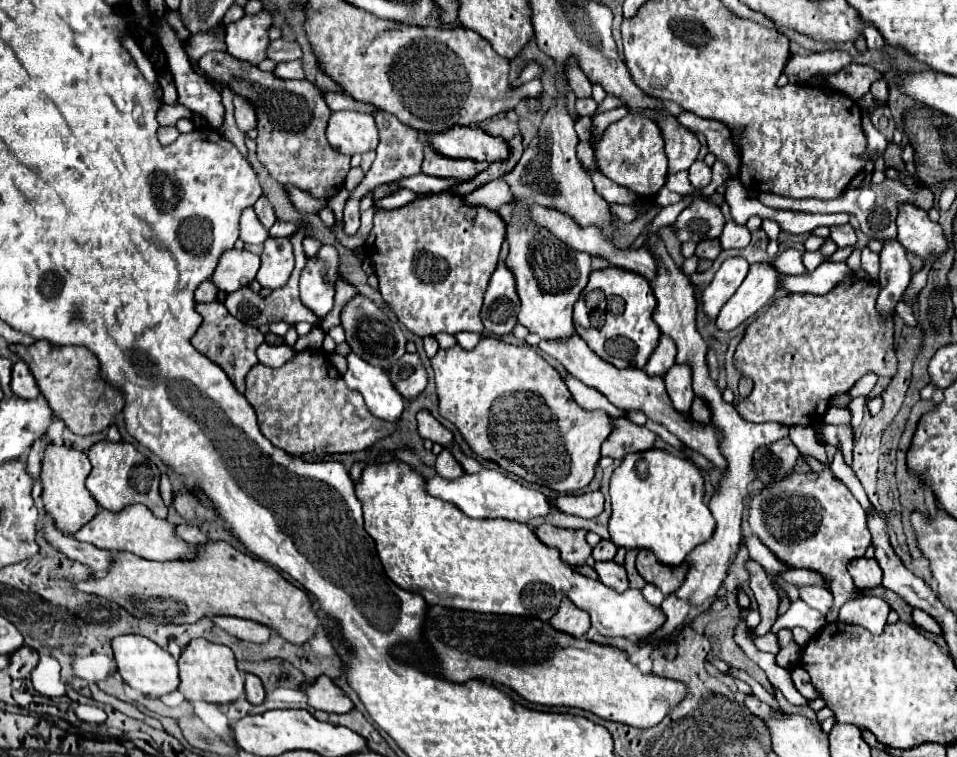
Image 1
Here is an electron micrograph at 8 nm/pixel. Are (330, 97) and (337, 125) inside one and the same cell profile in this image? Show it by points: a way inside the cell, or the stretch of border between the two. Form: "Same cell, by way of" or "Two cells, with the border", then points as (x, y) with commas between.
Two cells, with the border (331, 112), (346, 110), (358, 111), (361, 113), (371, 114), (374, 117)

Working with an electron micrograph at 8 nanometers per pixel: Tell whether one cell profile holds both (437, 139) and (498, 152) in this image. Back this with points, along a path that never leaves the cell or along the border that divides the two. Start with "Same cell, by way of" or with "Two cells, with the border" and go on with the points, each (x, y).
Same cell, by way of (495, 147)

